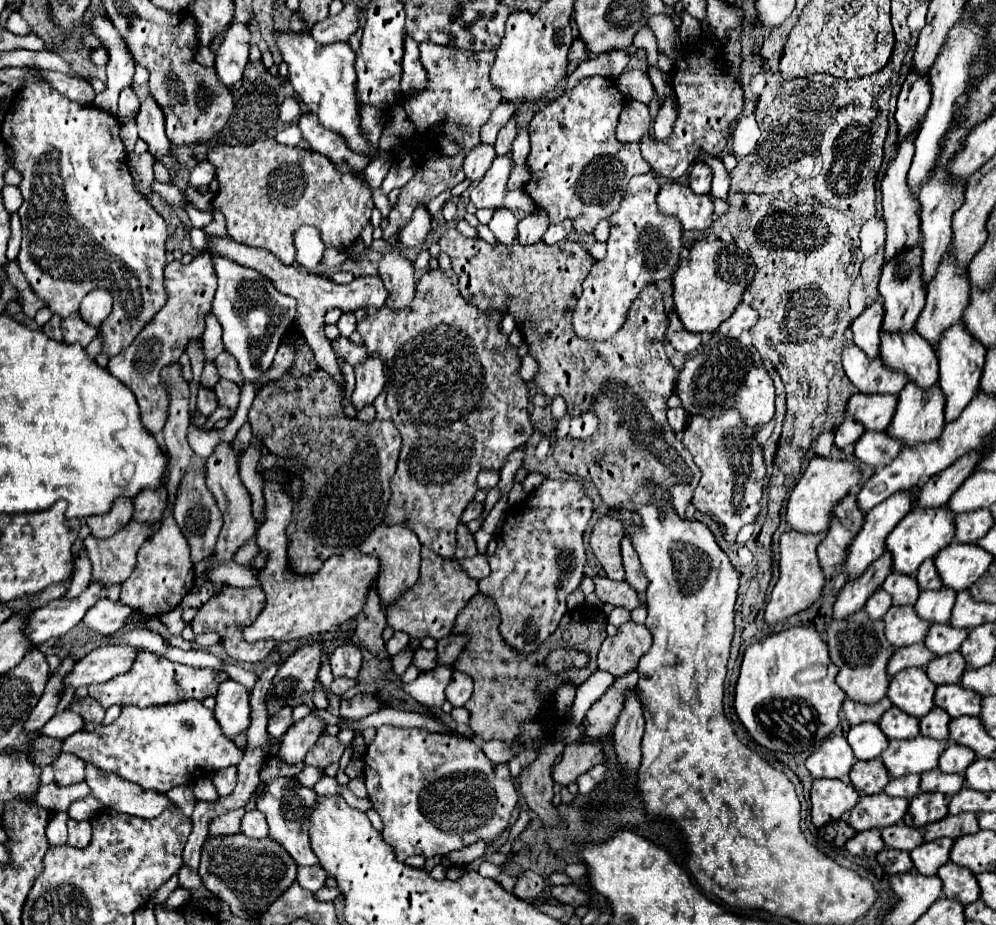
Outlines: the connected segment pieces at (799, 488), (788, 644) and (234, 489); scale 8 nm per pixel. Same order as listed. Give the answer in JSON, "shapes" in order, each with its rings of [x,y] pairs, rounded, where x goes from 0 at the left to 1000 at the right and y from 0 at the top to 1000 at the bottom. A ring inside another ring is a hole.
{"shapes":[[[[815,495],[809,510],[801,519],[799,528],[793,534],[791,541],[791,554],[789,564],[793,571],[803,573],[807,577],[821,577],[831,573],[833,560],[837,556],[837,547],[857,528],[861,525],[865,517],[865,510],[851,497],[835,497],[835,495]]],[[[795,677],[791,681],[779,683],[779,685],[763,692],[763,694],[753,696],[747,705],[743,731],[739,737],[739,755],[737,755],[739,772],[741,772],[743,781],[749,785],[751,794],[763,806],[777,811],[777,813],[807,813],[807,811],[815,809],[819,802],[823,802],[825,798],[829,798],[843,783],[841,770],[843,770],[843,763],[845,763],[845,757],[849,750],[837,737],[839,726],[841,726],[841,720],[833,716],[831,698],[817,679]],[[815,718],[829,718],[831,729],[823,737],[801,739],[799,729],[805,726],[807,722],[815,720]]],[[[227,478],[217,482],[213,493],[207,497],[207,525],[213,532],[221,554],[225,556],[225,569],[221,573],[219,588],[217,588],[215,603],[213,603],[217,610],[221,610],[221,608],[233,605],[235,597],[247,584],[251,584],[253,577],[257,575],[257,564],[253,560],[253,541],[251,541],[251,534],[249,534],[249,530],[245,528],[245,523],[243,523],[243,519],[239,515],[239,495],[235,493],[233,484]]]]}

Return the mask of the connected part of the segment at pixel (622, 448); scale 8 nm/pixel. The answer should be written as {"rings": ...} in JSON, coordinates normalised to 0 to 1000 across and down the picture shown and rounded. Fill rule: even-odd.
{"rings":[[[458,246],[448,249],[440,259],[444,272],[448,272],[454,281],[454,290],[462,301],[462,318],[478,329],[484,337],[488,335],[502,335],[508,339],[516,339],[518,352],[524,359],[526,368],[532,374],[532,383],[540,389],[542,400],[538,404],[538,417],[552,430],[564,428],[570,439],[570,448],[586,448],[596,445],[600,450],[598,467],[588,476],[560,476],[556,484],[556,497],[560,504],[572,512],[586,519],[592,519],[600,525],[600,532],[612,549],[618,549],[627,543],[639,545],[655,545],[657,543],[657,528],[665,528],[667,534],[673,538],[677,554],[683,560],[687,558],[689,547],[695,541],[699,523],[703,519],[703,508],[695,499],[693,489],[687,484],[685,478],[679,476],[679,469],[671,461],[669,443],[671,430],[675,428],[675,419],[681,406],[681,400],[673,394],[667,381],[667,359],[671,350],[671,342],[667,337],[667,326],[661,311],[649,311],[629,344],[629,350],[614,363],[614,368],[606,370],[592,370],[578,363],[574,355],[574,337],[578,333],[578,324],[584,316],[584,303],[592,294],[596,281],[588,275],[588,270],[572,259],[564,259],[562,264],[548,266],[540,262],[536,266],[522,266],[518,264],[510,270],[506,264],[492,266],[486,259],[468,257]]]}

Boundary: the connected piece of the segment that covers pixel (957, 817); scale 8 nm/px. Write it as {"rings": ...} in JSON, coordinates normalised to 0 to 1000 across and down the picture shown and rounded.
{"rings":[[[966,878],[966,880],[952,880],[950,884],[936,889],[932,893],[928,893],[928,908],[940,908],[946,904],[952,906],[962,906],[968,902],[978,902],[982,897],[982,889],[980,889],[980,880],[978,878]]]}

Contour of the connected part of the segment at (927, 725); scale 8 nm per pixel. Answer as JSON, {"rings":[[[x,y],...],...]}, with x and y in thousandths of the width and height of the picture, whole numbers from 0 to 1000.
{"rings":[[[938,763],[926,778],[924,778],[924,791],[932,798],[942,798],[942,800],[952,800],[952,781],[954,774],[946,765]]]}

